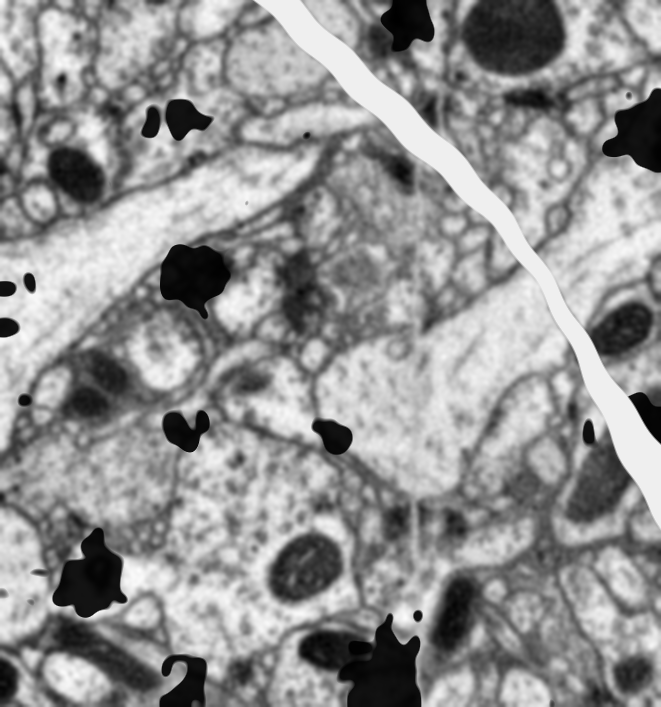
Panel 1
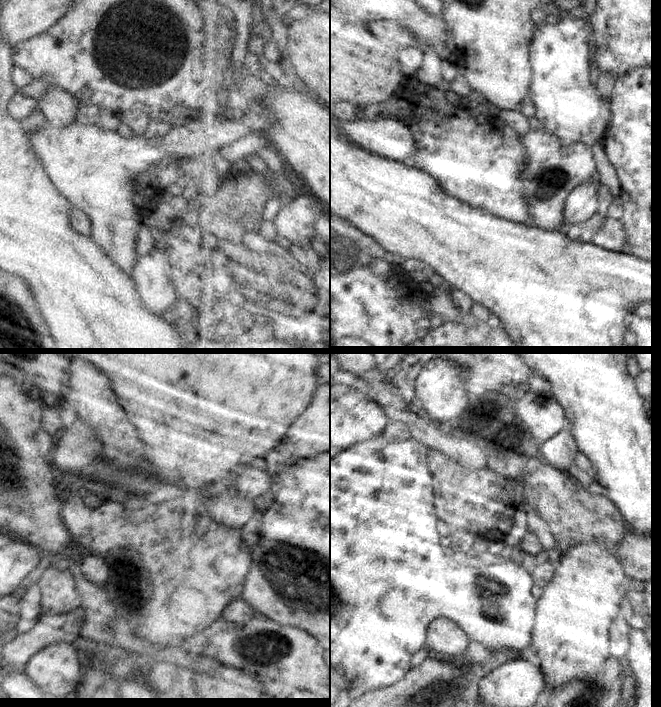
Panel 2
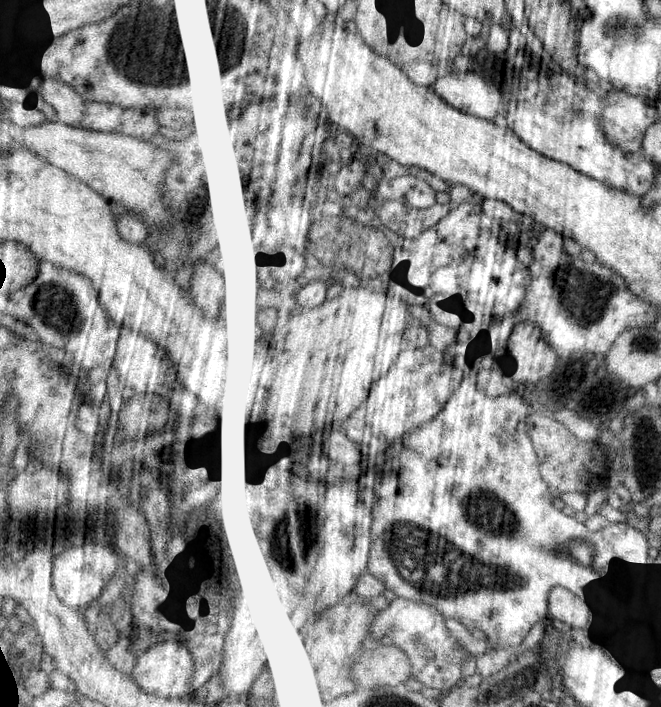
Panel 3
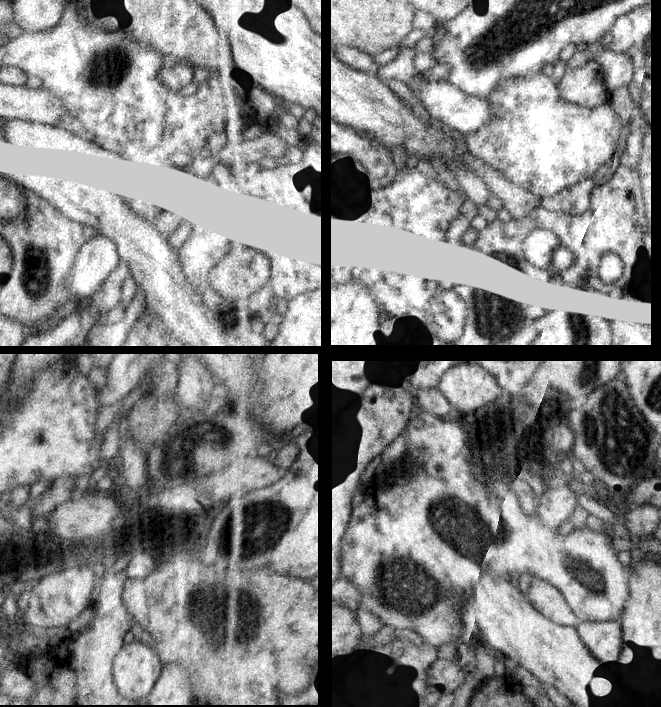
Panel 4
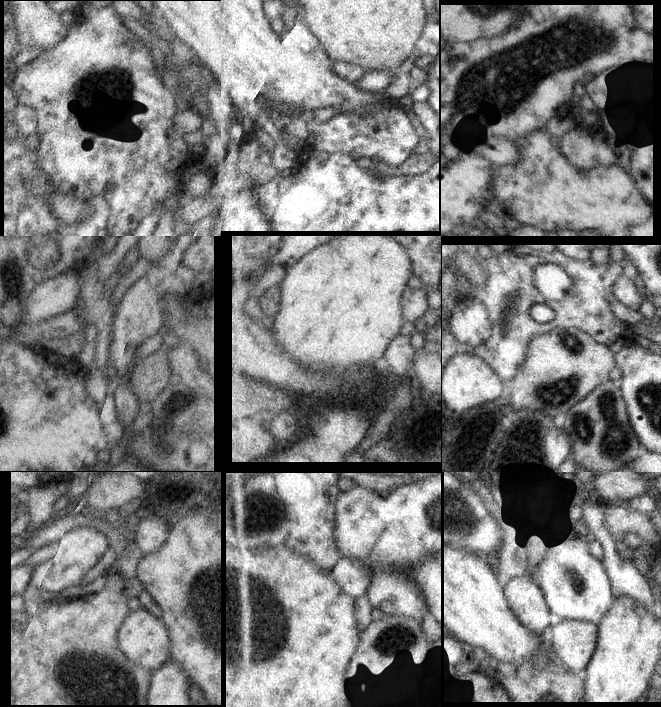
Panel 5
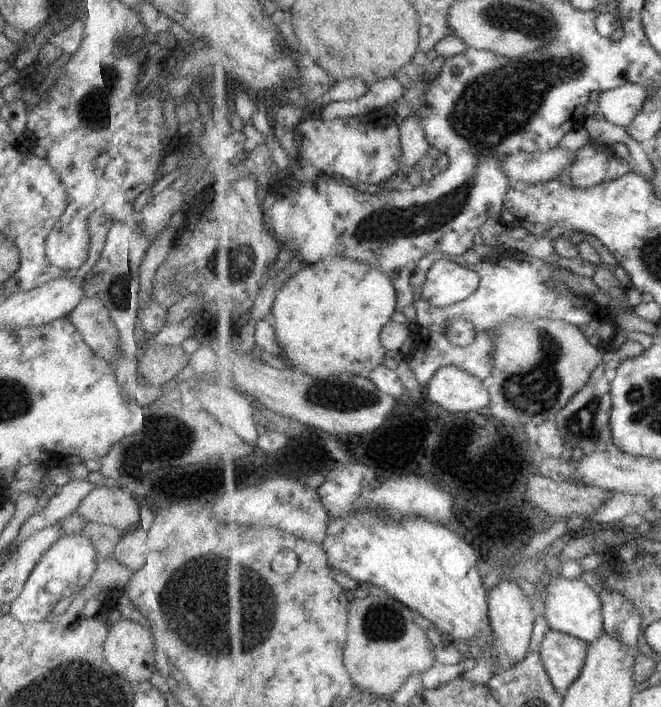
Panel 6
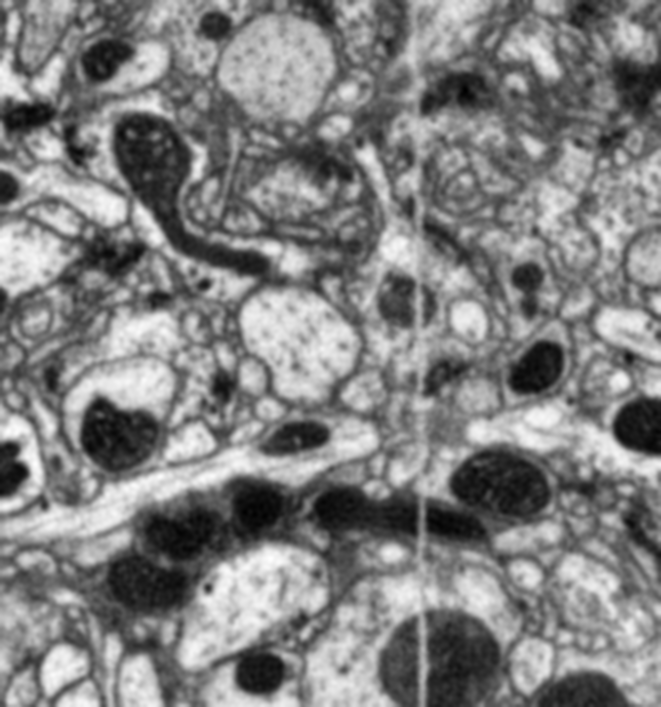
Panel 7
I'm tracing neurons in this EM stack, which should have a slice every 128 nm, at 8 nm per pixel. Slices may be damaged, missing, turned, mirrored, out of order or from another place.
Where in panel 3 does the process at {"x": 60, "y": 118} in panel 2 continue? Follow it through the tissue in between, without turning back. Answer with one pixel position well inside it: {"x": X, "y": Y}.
{"x": 69, "y": 104}

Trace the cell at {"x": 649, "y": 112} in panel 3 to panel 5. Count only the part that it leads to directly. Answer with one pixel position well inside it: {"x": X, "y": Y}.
{"x": 588, "y": 149}

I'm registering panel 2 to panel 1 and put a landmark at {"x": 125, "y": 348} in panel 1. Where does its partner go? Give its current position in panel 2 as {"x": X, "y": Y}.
{"x": 484, "y": 372}

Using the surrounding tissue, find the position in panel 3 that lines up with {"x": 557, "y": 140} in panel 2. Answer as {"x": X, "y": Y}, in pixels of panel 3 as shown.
{"x": 618, "y": 93}

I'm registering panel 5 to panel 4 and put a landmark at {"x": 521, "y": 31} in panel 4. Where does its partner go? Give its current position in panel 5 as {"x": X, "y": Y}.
{"x": 519, "y": 74}

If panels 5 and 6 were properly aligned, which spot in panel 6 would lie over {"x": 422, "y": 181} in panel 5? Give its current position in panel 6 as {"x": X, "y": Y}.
{"x": 410, "y": 208}

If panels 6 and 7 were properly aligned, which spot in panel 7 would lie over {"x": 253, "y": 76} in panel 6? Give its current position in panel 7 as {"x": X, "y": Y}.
{"x": 381, "y": 123}

